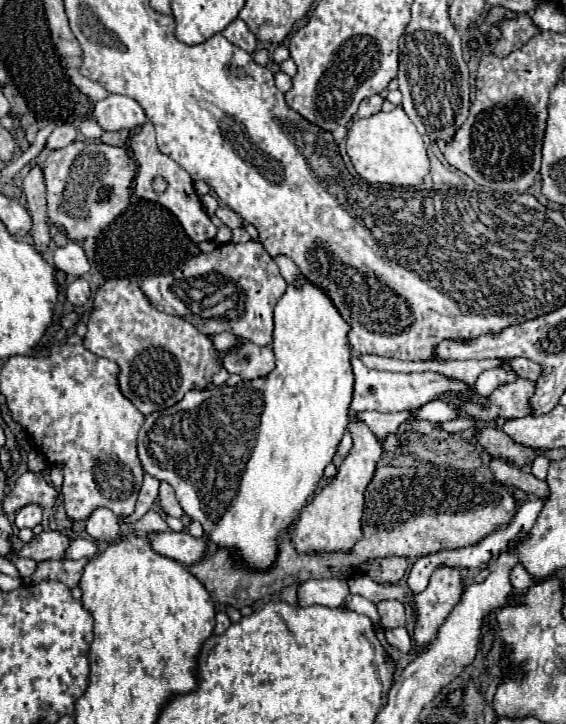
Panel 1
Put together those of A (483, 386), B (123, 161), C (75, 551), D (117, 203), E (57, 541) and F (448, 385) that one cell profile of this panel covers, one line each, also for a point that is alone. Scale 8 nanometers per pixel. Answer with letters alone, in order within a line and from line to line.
A
B D
C
E
F

